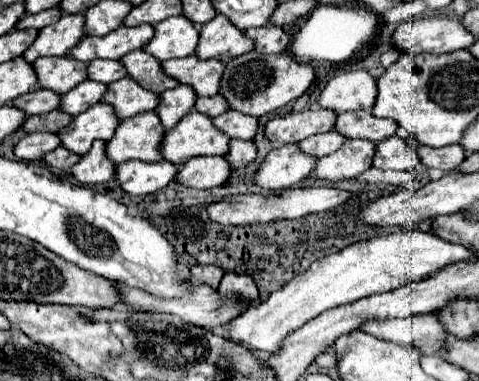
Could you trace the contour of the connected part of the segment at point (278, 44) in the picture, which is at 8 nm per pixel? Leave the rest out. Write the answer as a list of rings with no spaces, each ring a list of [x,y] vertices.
[[[263,25],[259,29],[247,29],[245,35],[255,41],[255,51],[263,55],[283,53],[289,45],[289,35],[275,25]]]

